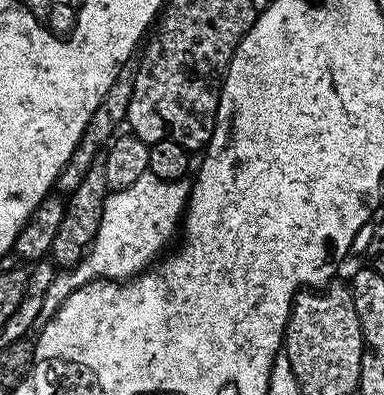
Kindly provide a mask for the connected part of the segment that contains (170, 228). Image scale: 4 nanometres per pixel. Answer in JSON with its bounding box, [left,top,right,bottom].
[48,171,191,297]

